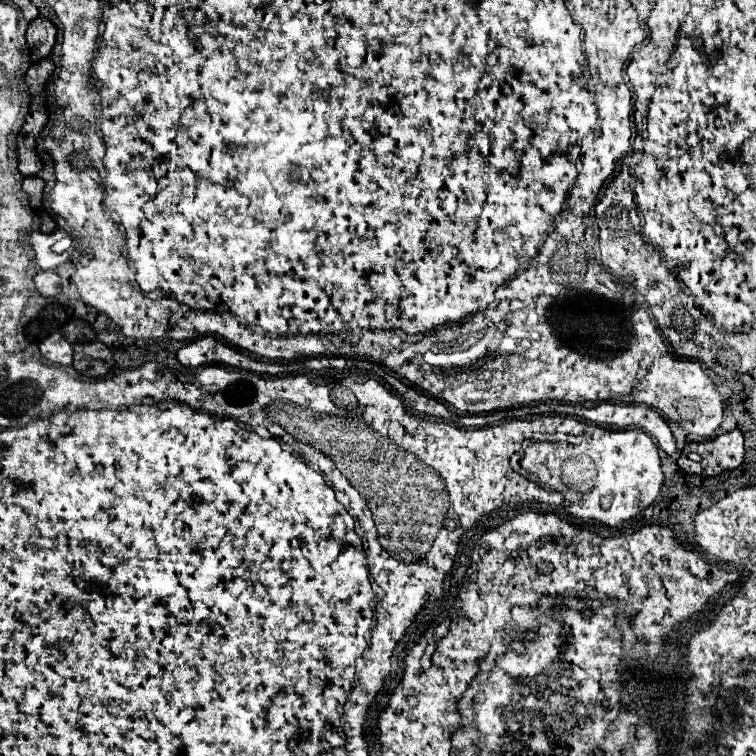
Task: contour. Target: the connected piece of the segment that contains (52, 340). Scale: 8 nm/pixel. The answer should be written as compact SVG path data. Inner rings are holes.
M52 332L48 338L44 338L44 342L40 344L40 352L54 364L72 364L72 346L60 332Z

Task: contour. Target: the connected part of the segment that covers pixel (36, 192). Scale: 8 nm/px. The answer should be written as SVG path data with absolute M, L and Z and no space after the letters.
M26 176L22 182L22 190L28 194L30 206L34 210L42 210L42 194L44 194L44 180L38 176Z

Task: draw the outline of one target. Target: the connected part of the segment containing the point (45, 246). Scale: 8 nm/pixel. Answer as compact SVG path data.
M38 230L28 232L30 246L36 254L36 262L42 270L54 270L68 260L74 250L74 241L64 230L54 230L50 234L42 234Z

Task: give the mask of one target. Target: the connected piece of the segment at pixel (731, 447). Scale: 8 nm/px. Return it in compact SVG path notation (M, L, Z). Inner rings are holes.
M732 430L728 434L716 436L706 442L688 444L678 458L680 470L696 476L718 476L726 470L736 470L744 462L744 436L740 430ZM690 452L698 452L702 456L700 462L688 458Z

